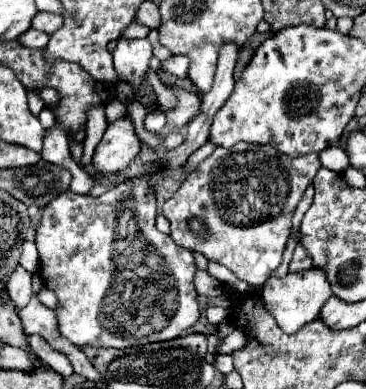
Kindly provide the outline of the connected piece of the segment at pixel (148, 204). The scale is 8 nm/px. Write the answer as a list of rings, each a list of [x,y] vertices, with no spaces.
[[[223,46],[221,58],[217,64],[215,84],[209,94],[201,96],[201,112],[187,124],[187,136],[183,144],[175,150],[169,150],[161,156],[161,164],[155,164],[159,178],[145,184],[143,178],[133,178],[123,182],[109,192],[93,198],[89,194],[65,192],[49,202],[43,210],[39,230],[37,230],[37,250],[39,250],[39,276],[45,280],[45,286],[55,290],[59,298],[57,318],[61,334],[71,340],[75,346],[105,346],[105,348],[129,348],[145,346],[149,342],[163,342],[181,336],[201,318],[199,294],[195,290],[195,272],[197,264],[191,250],[181,250],[167,234],[161,234],[155,228],[157,216],[157,186],[163,182],[167,172],[177,170],[187,162],[187,158],[209,140],[209,126],[217,110],[225,104],[233,92],[233,66],[237,62],[237,48]]]

